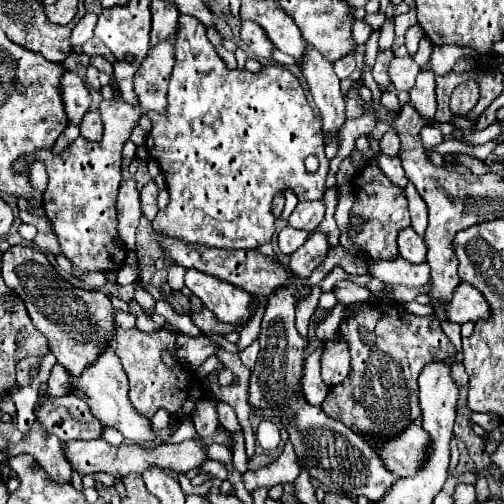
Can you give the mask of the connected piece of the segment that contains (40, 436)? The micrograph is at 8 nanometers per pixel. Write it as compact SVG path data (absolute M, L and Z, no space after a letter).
M38 421L34 423L28 439L20 443L8 443L4 451L8 457L18 453L30 453L40 467L44 469L46 477L54 483L70 483L72 481L72 467L68 465L66 457L62 455L62 443L56 435L44 431L44 427Z

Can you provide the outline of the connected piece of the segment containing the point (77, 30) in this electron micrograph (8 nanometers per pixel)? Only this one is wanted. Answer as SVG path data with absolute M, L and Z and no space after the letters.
M86 13L82 17L82 21L72 29L72 45L84 45L94 35L96 19L98 19L96 13Z

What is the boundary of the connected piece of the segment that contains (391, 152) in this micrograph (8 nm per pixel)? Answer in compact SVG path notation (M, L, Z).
M388 132L380 140L381 153L390 157L397 156L400 149L398 136L393 132Z

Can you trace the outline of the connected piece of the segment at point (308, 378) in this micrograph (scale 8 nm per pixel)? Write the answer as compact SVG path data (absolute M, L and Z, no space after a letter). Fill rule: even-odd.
M324 344L312 354L305 363L305 371L302 377L303 395L311 405L321 405L329 393L329 387L323 382L320 372L320 357Z

